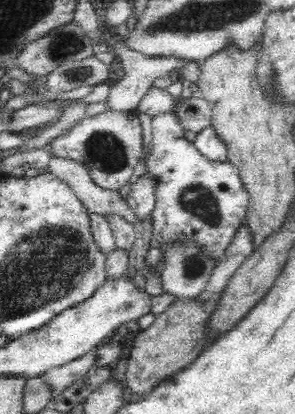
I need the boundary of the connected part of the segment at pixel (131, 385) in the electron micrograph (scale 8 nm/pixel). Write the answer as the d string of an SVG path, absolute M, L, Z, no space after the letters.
M201 297L179 299L169 305L161 315L157 315L155 323L149 329L139 331L127 359L127 389L137 395L151 393L165 379L175 377L179 371L187 369L209 345L213 345L221 337L221 331L213 323L219 301L221 297L209 297L207 301L203 301Z

